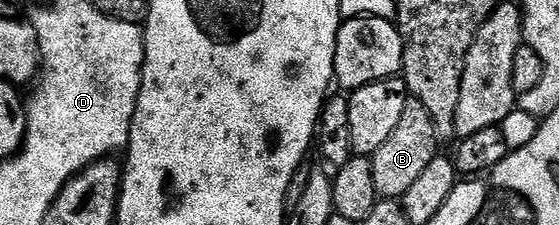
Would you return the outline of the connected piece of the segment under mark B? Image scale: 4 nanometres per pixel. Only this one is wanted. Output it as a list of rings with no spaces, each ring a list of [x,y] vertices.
[[[409,98],[406,110],[402,110],[402,119],[398,126],[391,132],[390,138],[382,146],[378,146],[372,155],[371,162],[374,166],[374,190],[377,197],[385,200],[400,200],[414,186],[417,180],[430,166],[430,162],[438,154],[438,141],[434,134],[434,124],[430,116],[422,107],[422,102]]]

